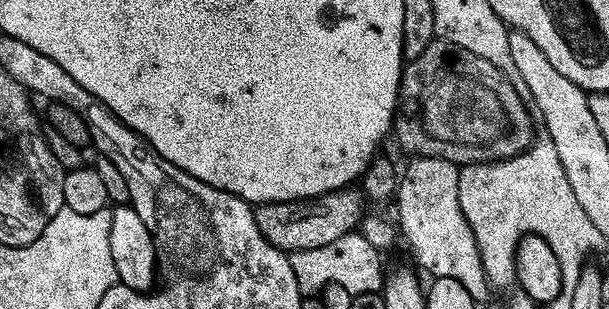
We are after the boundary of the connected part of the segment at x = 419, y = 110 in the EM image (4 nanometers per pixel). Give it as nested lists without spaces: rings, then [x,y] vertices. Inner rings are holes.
[[[435,38],[420,58],[402,69],[393,139],[398,139],[399,146],[409,154],[435,156],[459,166],[509,160],[527,151],[534,140],[531,109],[510,79],[488,58]]]

